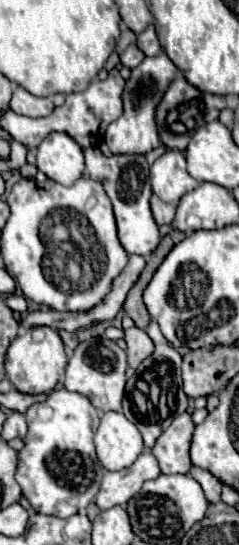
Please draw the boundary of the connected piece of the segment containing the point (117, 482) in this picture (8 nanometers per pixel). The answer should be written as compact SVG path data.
M144 450L130 468L104 474L100 492L96 496L96 504L100 506L100 510L108 510L112 506L126 506L126 502L134 494L138 494L146 480L158 478L160 474L162 472L158 460L150 450Z

